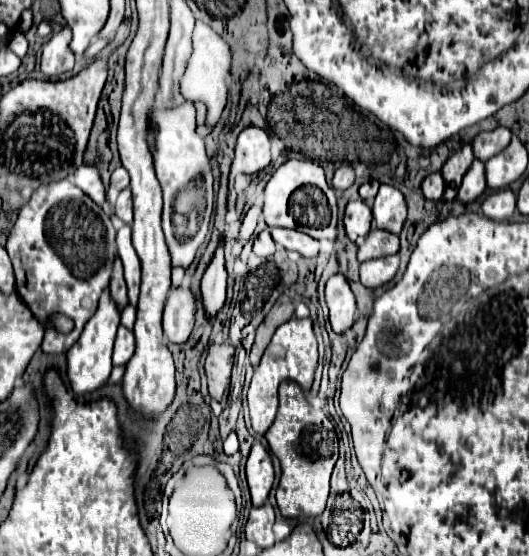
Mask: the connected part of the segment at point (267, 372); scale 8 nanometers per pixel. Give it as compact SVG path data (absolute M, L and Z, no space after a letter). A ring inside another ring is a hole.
M293 316L289 322L281 324L275 330L275 334L261 358L261 364L253 372L249 392L247 392L251 426L257 434L265 434L267 428L275 420L279 406L278 388L283 380L295 380L303 388L303 392L309 392L309 388L313 384L313 374L317 368L317 358L319 358L317 338L313 334L311 318L295 318Z

